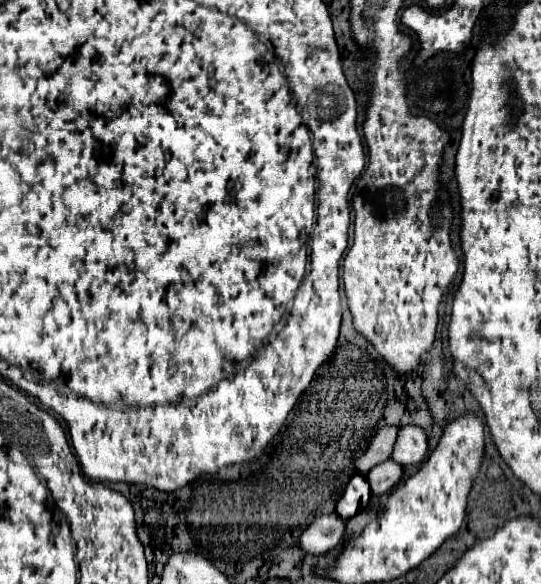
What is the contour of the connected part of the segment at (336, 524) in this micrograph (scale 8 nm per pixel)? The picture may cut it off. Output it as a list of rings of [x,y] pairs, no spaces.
[[[320,515],[316,517],[298,537],[298,549],[310,555],[324,555],[334,549],[344,535],[344,521],[336,515]]]

